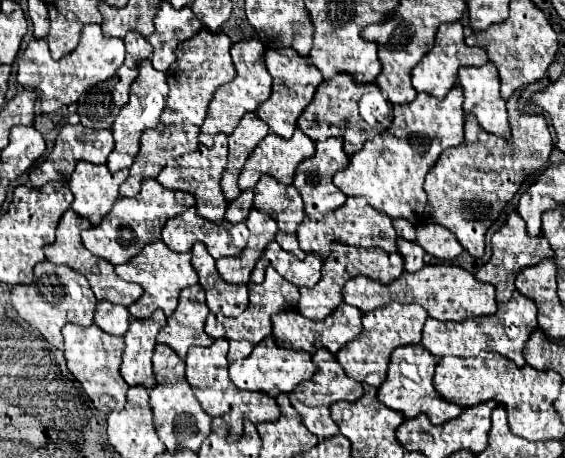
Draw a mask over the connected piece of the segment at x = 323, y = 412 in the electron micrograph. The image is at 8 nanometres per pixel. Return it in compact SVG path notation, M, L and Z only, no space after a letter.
M319 348L313 354L313 362L317 366L315 376L311 380L299 384L293 392L289 392L289 400L291 400L293 408L301 414L303 424L309 428L309 432L315 434L319 440L323 440L323 438L329 438L329 436L337 434L337 424L331 420L329 406L333 402L339 402L339 400L349 400L349 402L359 400L359 396L363 396L363 386L357 380L347 378L347 374L343 372L343 368L335 360L335 356L327 350L323 350L323 348Z

